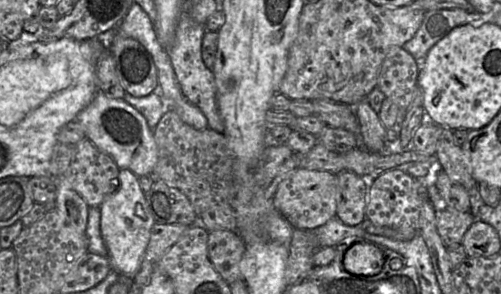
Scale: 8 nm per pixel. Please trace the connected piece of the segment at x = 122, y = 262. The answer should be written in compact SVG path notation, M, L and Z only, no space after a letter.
M120 169L118 179L117 191L106 196L99 206L101 237L108 249L113 271L134 277L140 270L155 221L140 188L139 177L128 169Z

